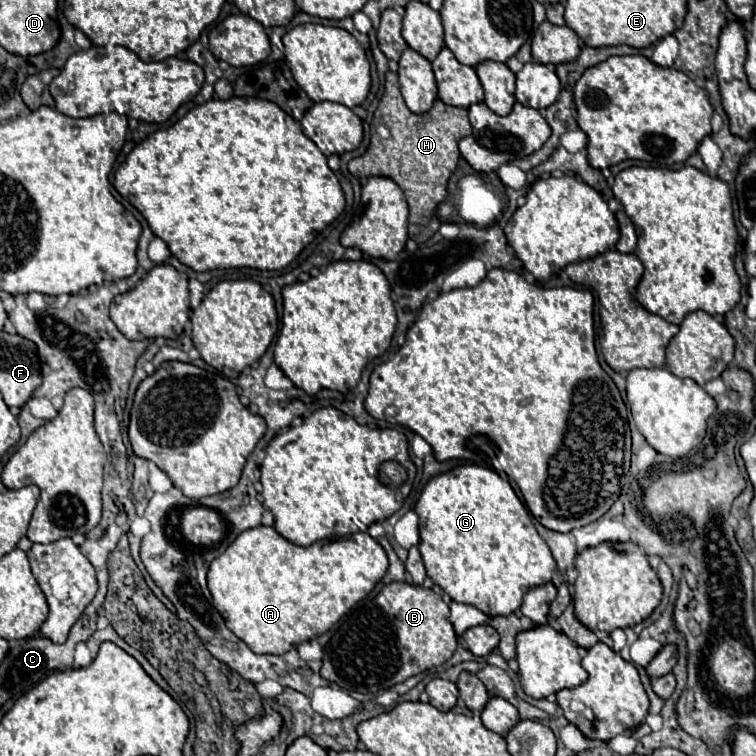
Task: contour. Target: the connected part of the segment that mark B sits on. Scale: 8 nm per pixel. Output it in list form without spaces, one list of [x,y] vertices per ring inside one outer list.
[[[389,583],[381,589],[377,597],[355,605],[337,623],[333,637],[329,639],[325,647],[321,677],[331,683],[337,683],[341,689],[371,695],[383,689],[391,689],[393,685],[403,683],[405,679],[425,669],[445,663],[453,655],[455,647],[457,647],[457,637],[449,621],[449,605],[443,601],[443,597],[435,589],[409,585],[409,583]]]

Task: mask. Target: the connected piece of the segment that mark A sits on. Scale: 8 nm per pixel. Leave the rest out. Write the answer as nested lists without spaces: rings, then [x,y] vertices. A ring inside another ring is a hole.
[[[253,527],[243,531],[209,565],[207,585],[213,607],[221,613],[227,627],[255,653],[283,655],[297,645],[329,631],[357,601],[361,601],[385,575],[387,555],[383,547],[365,531],[335,541],[317,541],[309,547],[295,545],[281,537],[273,527]]]

